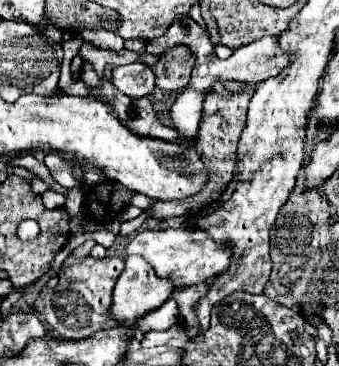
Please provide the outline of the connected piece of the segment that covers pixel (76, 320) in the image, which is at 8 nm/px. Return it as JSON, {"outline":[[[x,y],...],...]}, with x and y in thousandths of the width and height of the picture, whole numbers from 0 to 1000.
{"outline":[[[206,694],[189,710],[183,738],[171,749],[177,760],[171,781],[124,787],[100,825],[100,842],[136,869],[136,880],[159,896],[165,918],[177,923],[254,923],[277,913],[283,902],[336,896],[348,891],[348,880],[324,869],[313,847],[324,836],[330,787],[360,738],[366,738],[360,705],[319,705],[319,699],[313,705],[277,705],[277,699],[230,705]]]}

